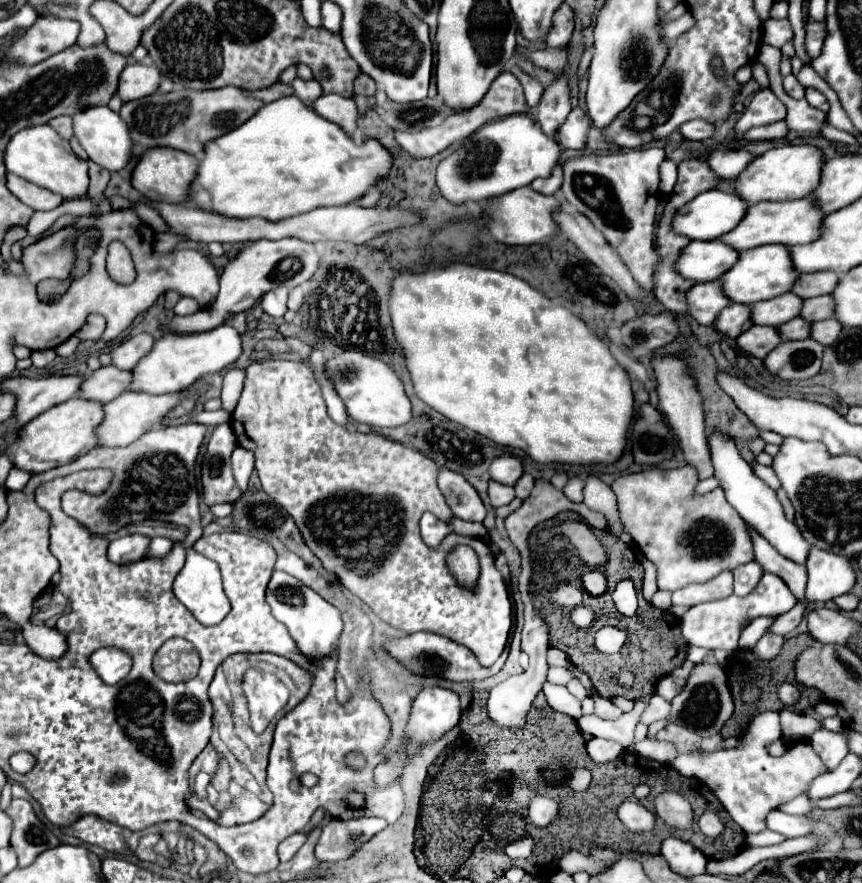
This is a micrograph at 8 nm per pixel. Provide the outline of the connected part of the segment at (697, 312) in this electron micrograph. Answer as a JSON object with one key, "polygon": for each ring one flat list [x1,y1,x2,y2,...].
{"polygon":[[721,281,697,283,687,293,689,313,701,325,713,325,717,315,731,303,731,299,723,293]]}

